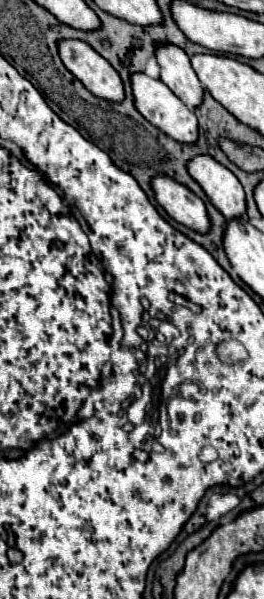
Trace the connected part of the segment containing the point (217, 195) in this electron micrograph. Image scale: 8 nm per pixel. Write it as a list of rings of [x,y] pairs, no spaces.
[[[197,156],[193,158],[193,162],[189,162],[189,172],[193,174],[193,178],[197,178],[197,182],[201,182],[213,206],[227,220],[237,220],[245,216],[247,204],[243,186],[229,170],[225,170],[225,166],[213,162],[213,158]]]

